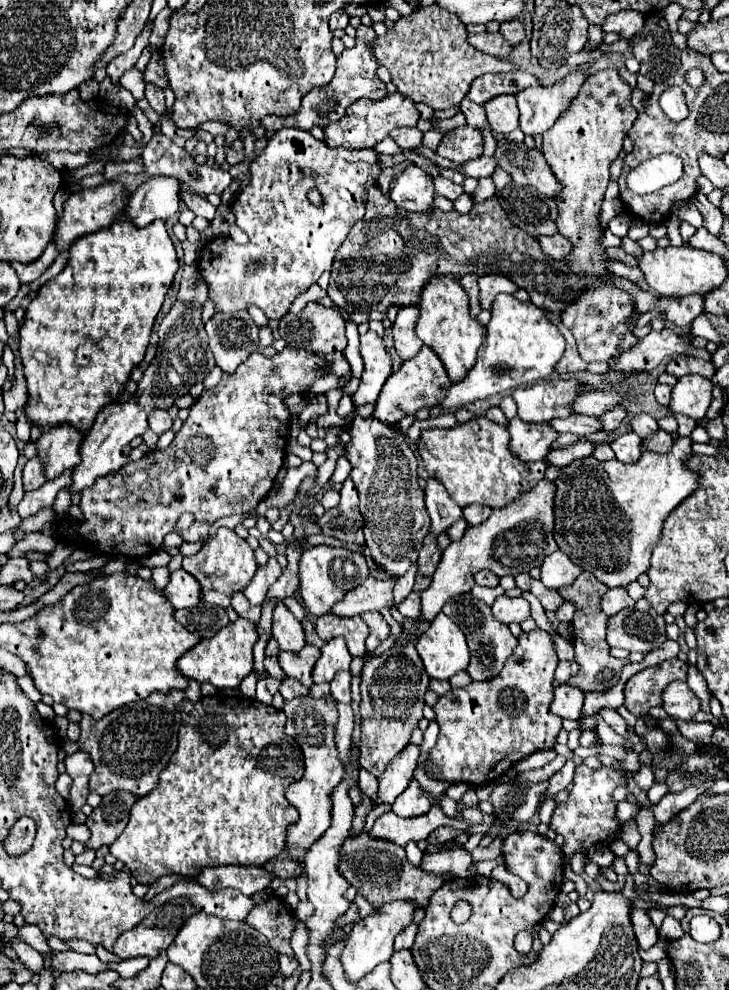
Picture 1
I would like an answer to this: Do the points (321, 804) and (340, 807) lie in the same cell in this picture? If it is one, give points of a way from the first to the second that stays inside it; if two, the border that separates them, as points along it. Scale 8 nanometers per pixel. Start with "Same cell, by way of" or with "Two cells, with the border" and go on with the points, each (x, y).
Two cells, with the border (302, 863), (311, 845), (318, 841), (331, 826), (330, 794), (334, 792), (335, 787), (343, 780), (344, 771)

